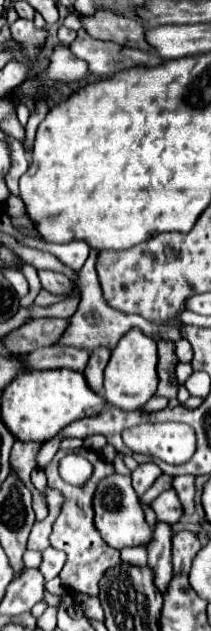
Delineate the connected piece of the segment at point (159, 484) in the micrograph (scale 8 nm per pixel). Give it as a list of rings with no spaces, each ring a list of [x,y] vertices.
[[[161,475],[159,479],[155,479],[155,483],[153,483],[153,485],[147,489],[147,493],[141,497],[143,503],[149,505],[157,495],[161,495],[165,489],[171,487],[171,481],[173,481],[173,479],[171,479],[171,477],[165,477],[165,475]]]

